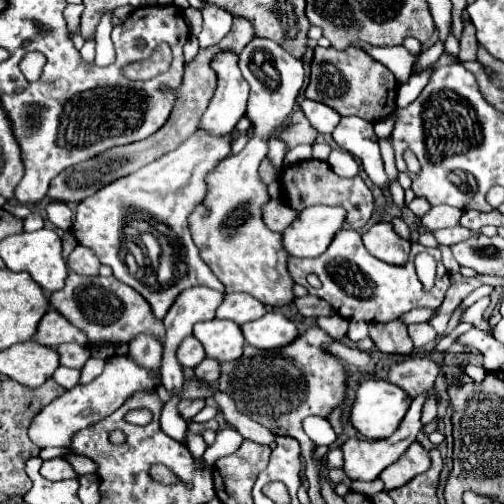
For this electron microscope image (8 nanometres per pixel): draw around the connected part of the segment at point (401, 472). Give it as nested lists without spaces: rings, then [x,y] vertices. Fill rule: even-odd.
[[[417,441],[411,443],[411,447],[393,463],[389,465],[379,477],[385,483],[383,491],[391,491],[397,487],[403,487],[407,481],[411,481],[415,475],[425,473],[429,469],[429,451],[423,449]]]

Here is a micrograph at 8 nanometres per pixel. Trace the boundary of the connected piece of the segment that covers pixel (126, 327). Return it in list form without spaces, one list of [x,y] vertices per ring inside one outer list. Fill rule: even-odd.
[[[69,273],[65,287],[61,291],[55,291],[51,295],[51,305],[67,317],[75,327],[87,333],[89,343],[129,343],[133,341],[139,333],[151,333],[159,337],[161,341],[165,339],[165,327],[163,321],[155,319],[151,313],[149,303],[129,285],[123,285],[117,281],[113,275],[111,277],[83,277]]]

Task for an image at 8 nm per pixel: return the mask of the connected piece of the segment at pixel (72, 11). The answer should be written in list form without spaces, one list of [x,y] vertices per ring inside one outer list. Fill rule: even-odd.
[[[67,5],[63,11],[63,17],[67,21],[69,37],[73,37],[79,29],[79,17],[81,17],[81,5]]]

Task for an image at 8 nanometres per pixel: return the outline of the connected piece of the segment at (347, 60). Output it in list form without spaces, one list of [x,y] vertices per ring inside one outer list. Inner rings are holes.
[[[315,47],[315,57],[311,63],[311,81],[305,91],[307,99],[325,103],[325,105],[333,107],[337,113],[359,115],[359,117],[375,123],[375,121],[389,117],[395,111],[395,93],[397,93],[397,83],[395,83],[395,77],[391,75],[391,71],[385,65],[381,65],[379,61],[375,61],[373,57],[369,57],[363,49],[347,47],[345,51],[337,51],[333,47],[327,47],[327,49]]]

